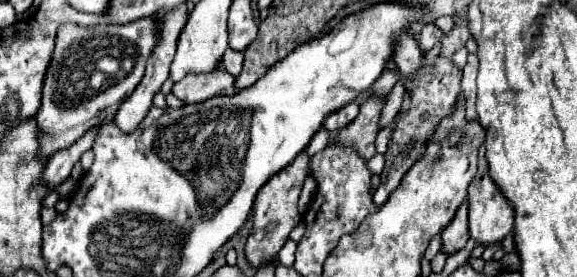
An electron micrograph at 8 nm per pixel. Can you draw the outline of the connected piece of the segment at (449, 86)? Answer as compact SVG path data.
M424 53L422 65L414 71L414 75L402 77L402 73L398 71L398 79L404 83L406 91L410 93L410 109L406 111L406 115L402 119L398 119L394 123L394 131L392 131L392 137L390 137L390 143L388 143L388 151L384 153L386 165L380 173L380 187L374 193L374 203L378 207L384 205L388 195L400 185L406 171L424 155L426 143L434 135L440 121L454 113L454 107L456 107L456 101L458 101L458 95L460 95L462 69L456 67L450 59L444 59L444 57L438 57L434 61L434 65L430 65L426 61L426 53Z

